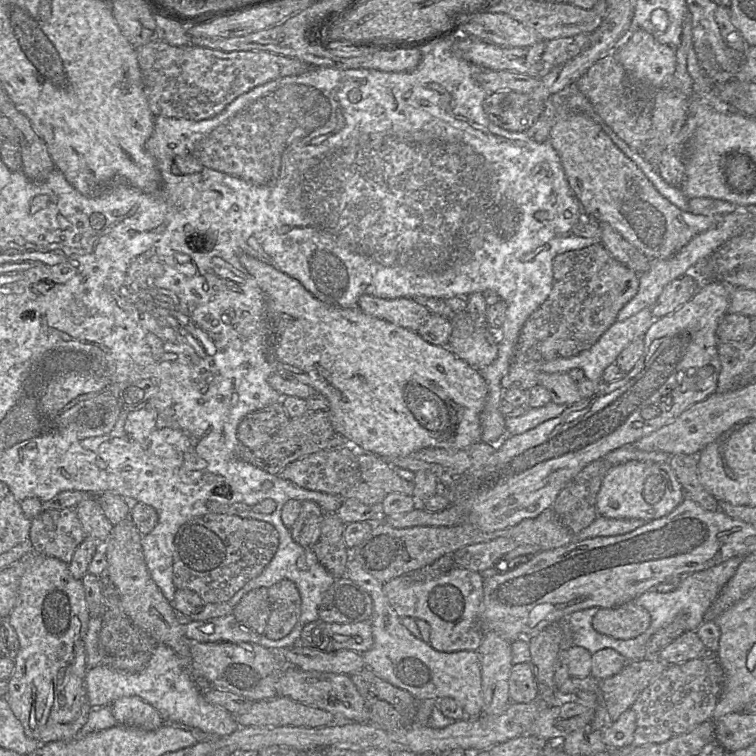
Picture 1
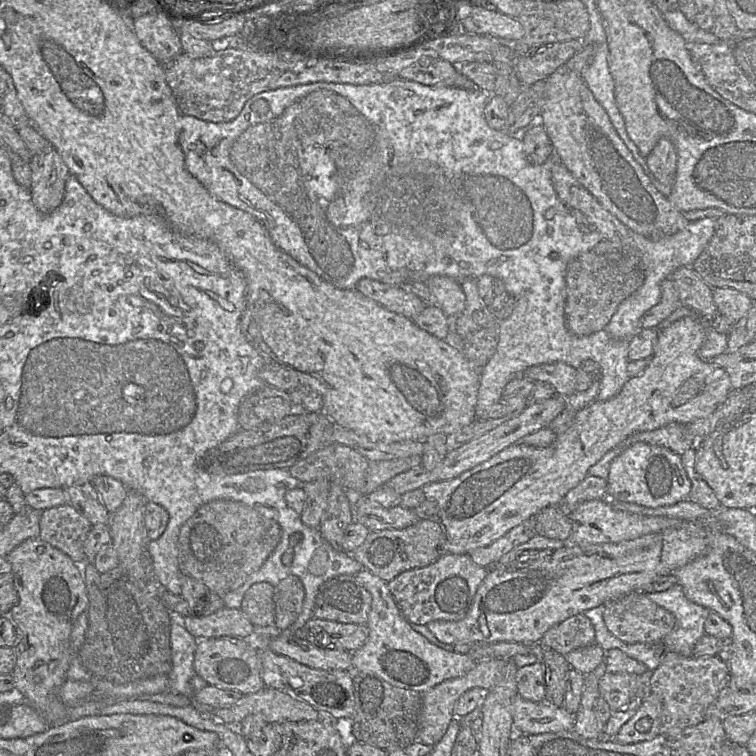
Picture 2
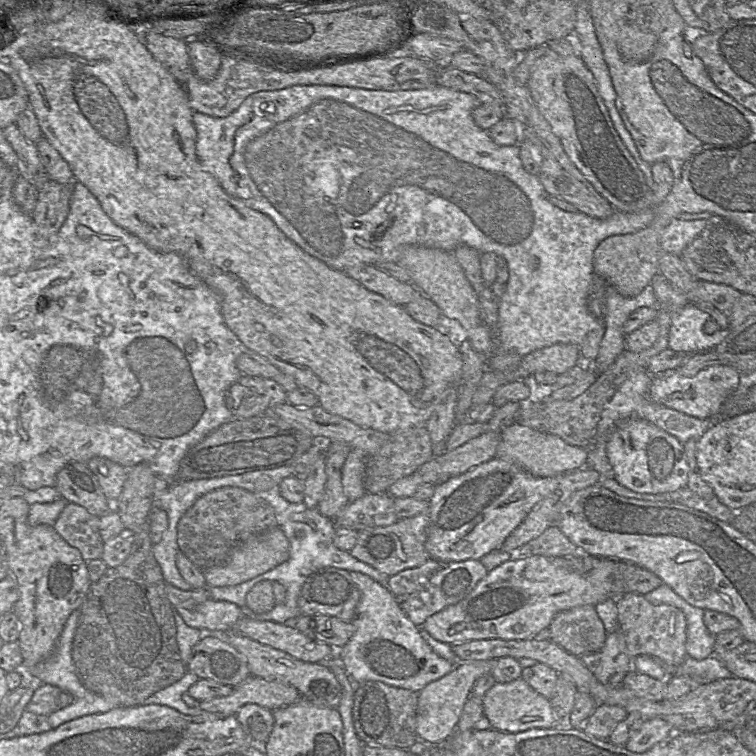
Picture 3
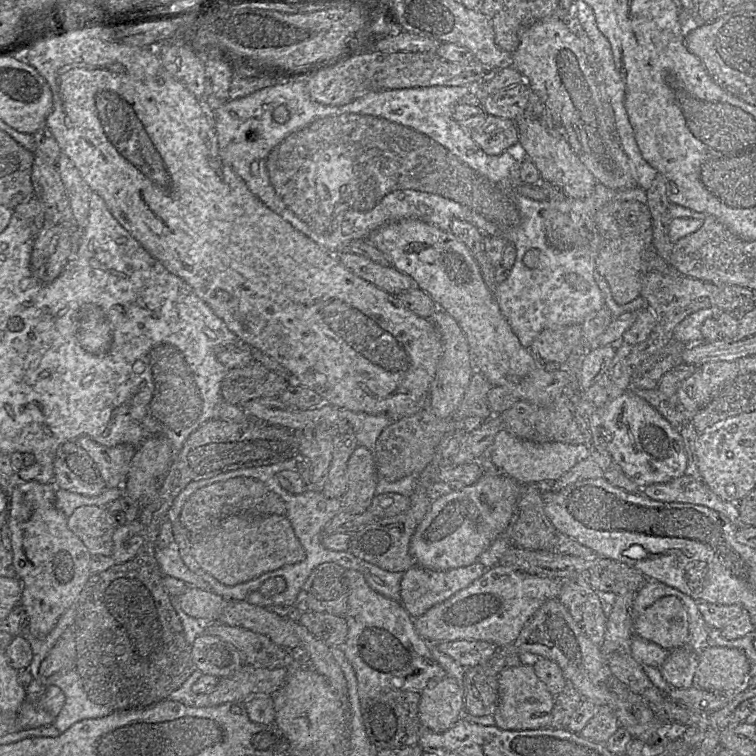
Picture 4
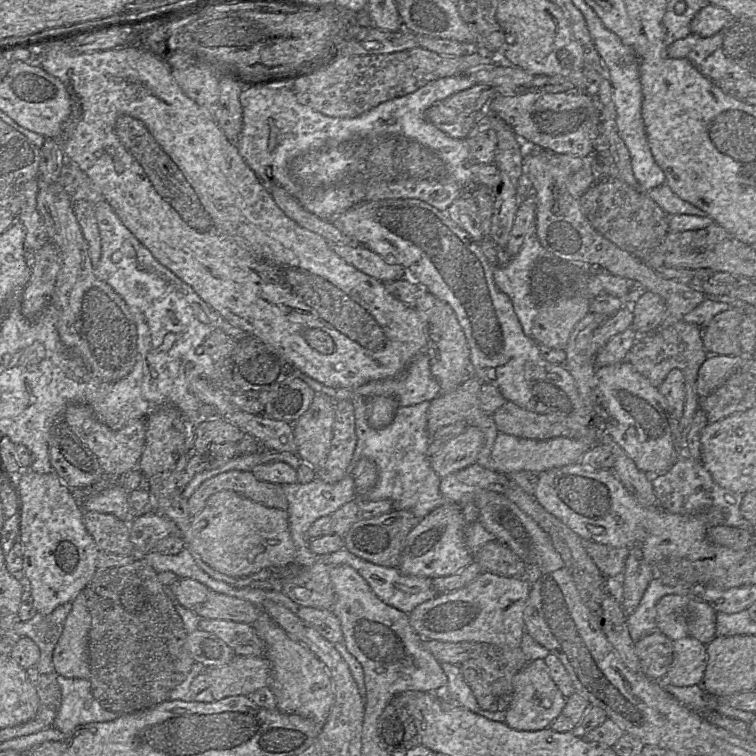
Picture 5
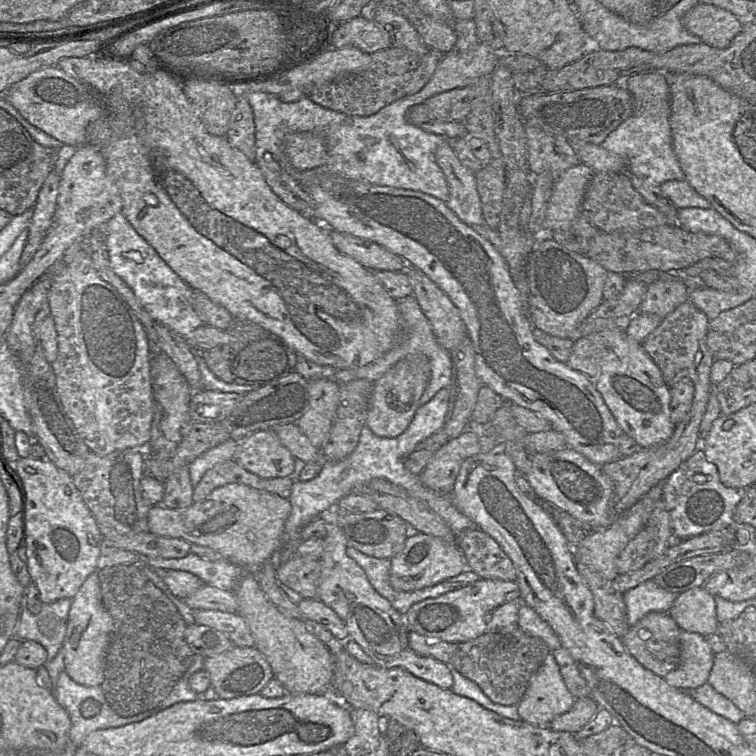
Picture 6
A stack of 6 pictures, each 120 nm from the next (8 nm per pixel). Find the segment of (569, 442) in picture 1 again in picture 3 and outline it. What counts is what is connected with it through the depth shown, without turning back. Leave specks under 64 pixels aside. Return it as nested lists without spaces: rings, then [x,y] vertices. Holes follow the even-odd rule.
[[[728,365],[710,366],[692,377],[685,377],[677,370],[667,370],[662,374],[652,375],[649,396],[654,403],[692,417],[710,419],[738,388],[739,382],[740,373]],[[495,457],[436,485],[430,499],[429,526],[425,542],[431,559],[442,562],[480,560],[493,550],[500,549],[532,508],[558,488],[561,478],[562,476],[537,477],[513,462]]]

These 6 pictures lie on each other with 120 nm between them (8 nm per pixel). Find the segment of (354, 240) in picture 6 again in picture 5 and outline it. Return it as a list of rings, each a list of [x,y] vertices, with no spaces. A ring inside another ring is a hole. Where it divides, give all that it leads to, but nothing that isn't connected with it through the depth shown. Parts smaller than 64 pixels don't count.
[[[360,243],[332,246],[333,250],[345,262],[383,283],[405,279],[406,268],[399,264],[387,262],[380,255]]]

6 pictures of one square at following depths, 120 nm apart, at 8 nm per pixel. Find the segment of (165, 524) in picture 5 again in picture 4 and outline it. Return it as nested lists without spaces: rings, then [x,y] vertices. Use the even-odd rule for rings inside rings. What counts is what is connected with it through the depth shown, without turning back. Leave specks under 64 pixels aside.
[[[138,520],[116,527],[113,534],[112,558],[116,564],[123,564],[133,559],[144,540],[144,526]]]

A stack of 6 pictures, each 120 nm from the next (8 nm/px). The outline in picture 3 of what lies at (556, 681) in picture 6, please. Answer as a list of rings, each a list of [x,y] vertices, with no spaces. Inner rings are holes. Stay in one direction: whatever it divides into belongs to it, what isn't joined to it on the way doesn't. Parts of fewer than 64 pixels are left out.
[[[521,677],[508,683],[496,683],[483,697],[484,715],[489,719],[491,728],[506,733],[518,733],[534,728],[550,729],[557,727],[556,717],[550,699],[536,692]]]

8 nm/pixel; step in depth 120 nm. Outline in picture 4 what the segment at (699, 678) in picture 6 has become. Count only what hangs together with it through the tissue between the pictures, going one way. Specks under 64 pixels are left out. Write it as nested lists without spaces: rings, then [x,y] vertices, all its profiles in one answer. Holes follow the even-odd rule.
[[[691,648],[670,651],[661,671],[672,688],[693,688],[699,660],[700,655]]]

